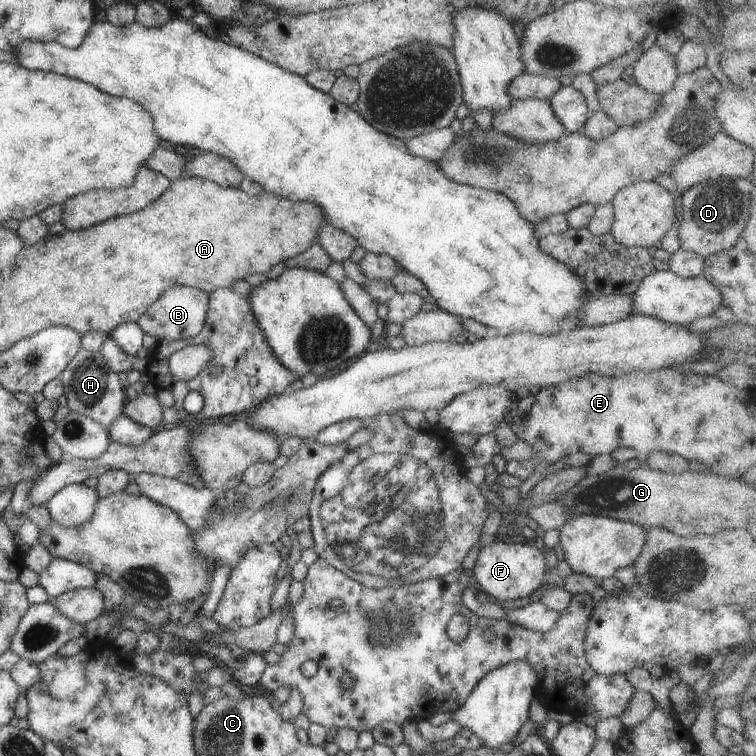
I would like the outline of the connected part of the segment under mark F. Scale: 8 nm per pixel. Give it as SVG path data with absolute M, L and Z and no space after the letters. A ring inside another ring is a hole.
M511 541L494 542L490 546L481 548L472 569L474 575L471 582L478 591L494 596L497 603L529 596L541 586L544 579L546 567L544 556L545 554L536 545L530 546L530 544L513 543Z

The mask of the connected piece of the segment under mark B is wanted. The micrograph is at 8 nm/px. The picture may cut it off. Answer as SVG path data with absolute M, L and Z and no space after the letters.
M172 286L168 288L156 302L148 306L148 310L137 320L138 326L146 334L154 336L158 342L163 340L179 341L194 338L204 328L210 295L188 286Z

